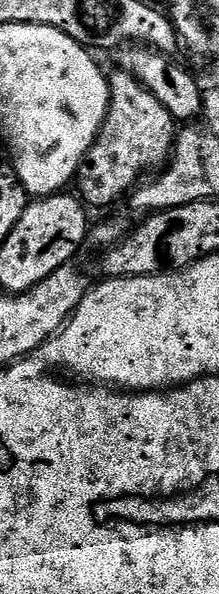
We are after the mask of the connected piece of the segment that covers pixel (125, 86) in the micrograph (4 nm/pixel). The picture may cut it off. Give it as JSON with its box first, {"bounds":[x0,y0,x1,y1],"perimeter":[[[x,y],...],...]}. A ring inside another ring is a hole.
{"bounds":[77,70,177,209],"perimeter":[[[126,70],[115,73],[112,71],[109,83],[111,105],[107,111],[107,120],[103,123],[103,129],[93,142],[89,154],[83,159],[77,177],[78,195],[84,205],[92,209],[113,203],[122,192],[130,193],[136,187],[140,179],[138,176],[142,172],[155,167],[158,169],[172,159],[171,147],[174,149],[177,144],[176,120],[138,77],[132,76]]]}

